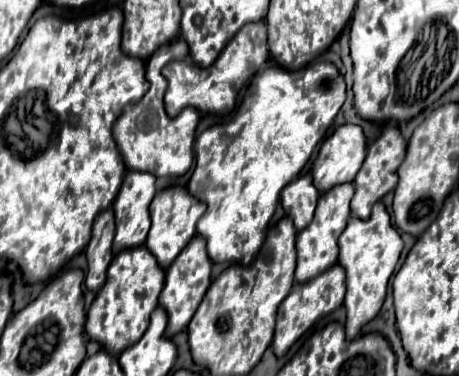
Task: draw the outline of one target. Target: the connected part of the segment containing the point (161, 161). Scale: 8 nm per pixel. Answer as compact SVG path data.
M176 41L170 45L162 45L146 63L146 79L150 81L148 93L134 105L128 105L120 119L114 125L114 139L118 143L118 149L124 157L124 163L128 169L134 171L146 171L156 177L180 177L184 175L192 161L192 145L198 125L198 111L188 107L178 117L170 119L164 111L164 93L166 93L166 79L162 77L162 67L172 59L184 59L188 57L188 47L184 41Z

